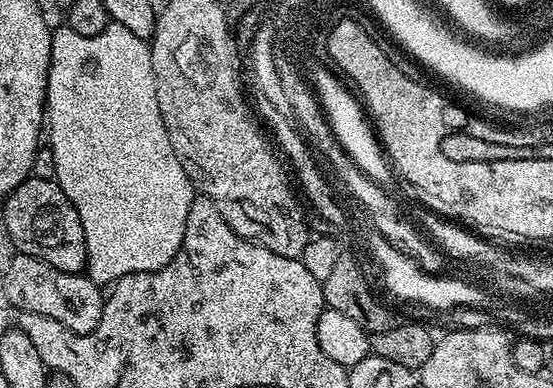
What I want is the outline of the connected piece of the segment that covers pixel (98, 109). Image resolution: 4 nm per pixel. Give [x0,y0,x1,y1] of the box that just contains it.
[45,21,196,285]

